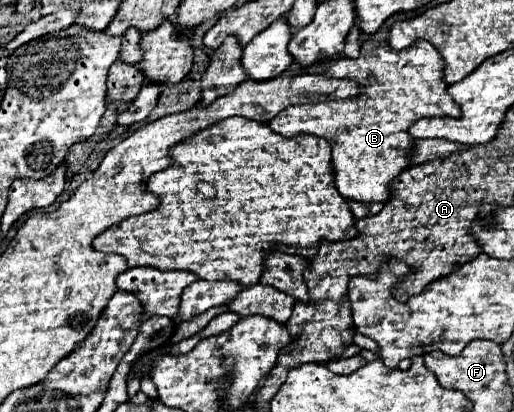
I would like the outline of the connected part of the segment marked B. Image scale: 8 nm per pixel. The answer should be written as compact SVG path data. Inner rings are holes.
M425 40L409 48L391 50L375 42L363 42L357 58L337 56L319 64L321 74L329 78L349 78L359 86L355 98L327 100L311 106L291 106L279 112L269 128L281 136L313 134L331 144L331 168L335 188L343 198L357 202L385 202L389 184L407 168L407 150L413 138L407 134L411 122L425 116L459 116L443 82L443 58Z

